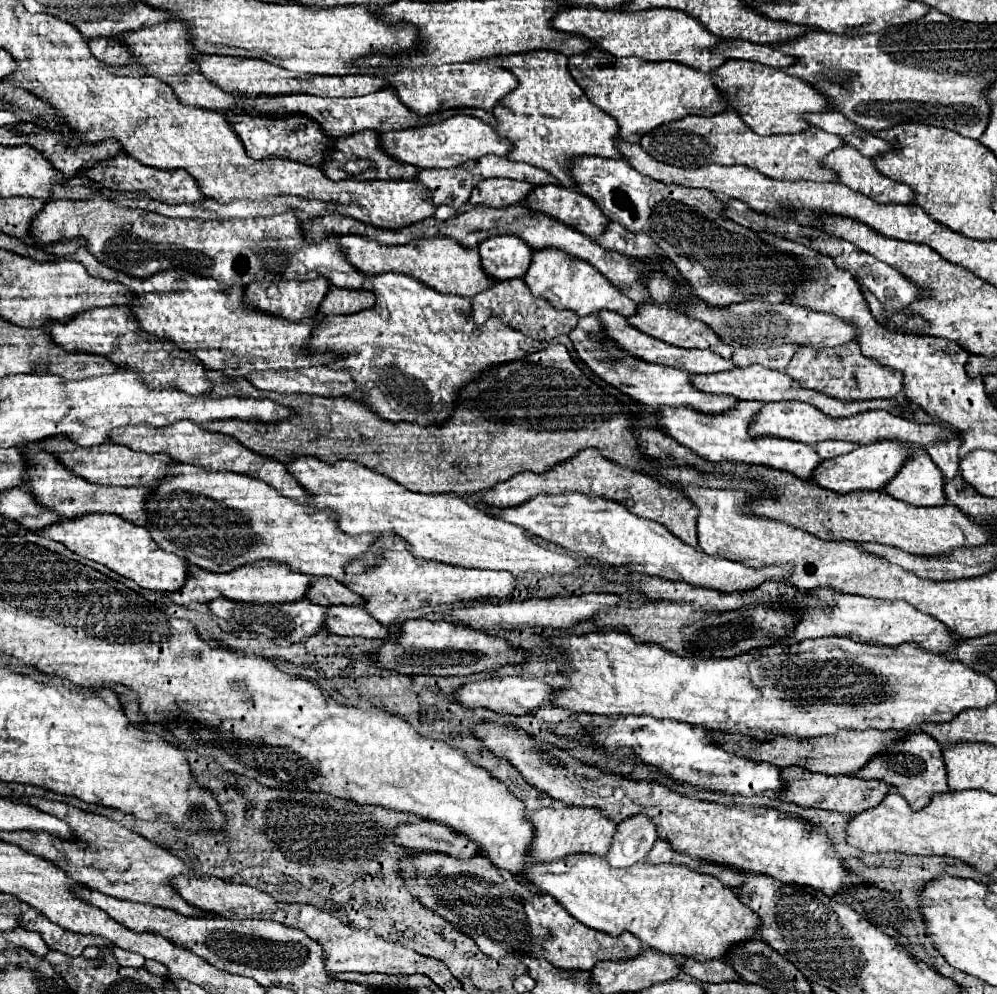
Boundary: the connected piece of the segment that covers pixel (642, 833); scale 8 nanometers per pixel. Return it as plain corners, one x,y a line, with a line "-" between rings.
645,813
625,819
607,851
607,859
613,867
629,867
633,863
645,861
653,843
657,839
655,821

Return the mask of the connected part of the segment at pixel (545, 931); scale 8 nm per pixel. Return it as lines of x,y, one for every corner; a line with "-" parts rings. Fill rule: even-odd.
419,851
399,859
399,863
403,887
417,897
425,909
439,913
459,931
469,935
475,945
493,959
529,955
545,958
559,969
591,971
595,963
603,959
631,959
643,947
643,943
627,931
611,937
603,931
585,927
551,895
527,891
527,885
517,881
509,871
489,863
487,857
451,859
447,855
435,855
433,851
-
443,891
445,897
437,897
-
445,899
449,899
451,909
445,909

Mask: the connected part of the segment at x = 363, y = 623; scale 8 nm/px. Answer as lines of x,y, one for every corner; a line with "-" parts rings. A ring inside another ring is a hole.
337,605
329,607
325,627
337,635
365,637
365,639
387,639
389,631
377,619
373,619
363,607

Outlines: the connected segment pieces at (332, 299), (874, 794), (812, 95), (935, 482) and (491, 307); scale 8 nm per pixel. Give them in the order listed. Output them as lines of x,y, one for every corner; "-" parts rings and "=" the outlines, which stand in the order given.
331,287
321,301
319,311
323,315
351,315
375,305
375,295
365,289
339,289
=
803,767
781,769
781,777
787,781
785,793
781,795
785,801
793,801
801,807
819,807
819,809
839,811
839,813
849,813
849,815
857,815
865,809
877,807
883,801
883,797
891,791
891,785
879,779
865,781
855,775
823,775
823,773
807,771
=
725,61
717,71
711,71
715,85
721,93
731,101
733,109
741,115
741,119
759,135
777,135
777,133
799,133
809,129
811,125
803,115
807,113
823,113
833,109
831,99
807,85
807,81
799,77
791,77
785,71
777,71
775,67
767,67
751,61
=
913,445
911,459
901,467
899,475
885,485
885,491
909,505
917,507
937,507
945,505
947,497
943,491
943,475
939,467
931,461
927,451
=
509,279
509,281
495,283
489,289
475,295
471,301
473,301
473,321
477,325
485,323
489,319
489,315
497,315
505,323
509,323
513,329
517,329
537,341
551,341
553,337
557,337
561,333
567,335
575,327
573,311
567,311
567,309
559,311
559,309
551,307
547,301
533,297
531,293
527,293
527,285
523,279

